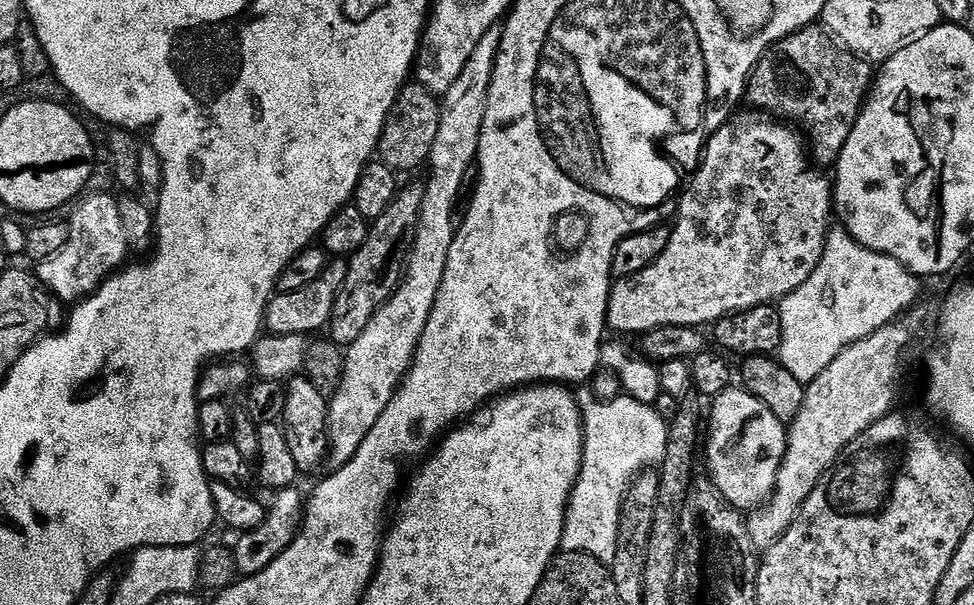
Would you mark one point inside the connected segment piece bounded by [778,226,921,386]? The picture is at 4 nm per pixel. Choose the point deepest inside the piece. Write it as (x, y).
(854, 291)

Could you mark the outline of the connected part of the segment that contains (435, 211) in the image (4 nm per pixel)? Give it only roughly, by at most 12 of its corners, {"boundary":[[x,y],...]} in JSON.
{"boundary":[[490,26],[439,101],[403,283],[344,352],[329,469],[346,466],[416,358],[480,155],[502,46]]}

